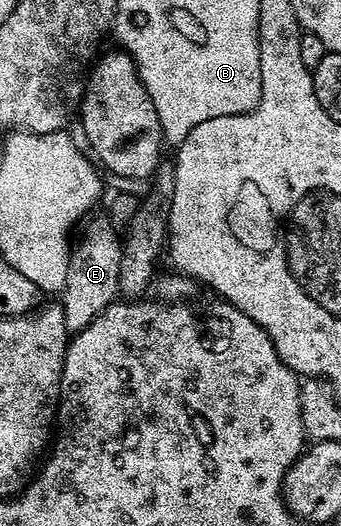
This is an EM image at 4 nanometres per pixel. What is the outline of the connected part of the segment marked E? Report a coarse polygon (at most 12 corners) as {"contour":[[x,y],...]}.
{"contour":[[94,214],[59,295],[65,327],[85,331],[119,299],[122,240]]}

